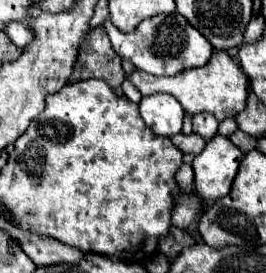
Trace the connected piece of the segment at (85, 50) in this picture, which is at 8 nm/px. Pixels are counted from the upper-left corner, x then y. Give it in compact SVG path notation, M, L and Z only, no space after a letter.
M102 26L86 34L78 50L70 82L88 80L88 78L102 78L118 96L124 96L120 92L120 86L126 78L122 70L122 60L118 58L118 54L114 54L110 40L106 38L106 30Z

